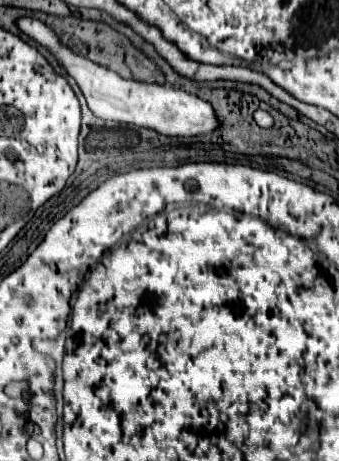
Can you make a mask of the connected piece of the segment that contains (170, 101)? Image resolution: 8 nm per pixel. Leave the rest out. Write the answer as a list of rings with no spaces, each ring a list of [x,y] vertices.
[[[29,17],[19,19],[19,29],[23,33],[27,33],[29,37],[33,37],[35,41],[39,41],[41,45],[49,47],[57,55],[59,63],[79,83],[89,109],[105,121],[127,123],[127,125],[137,125],[137,127],[151,127],[163,135],[199,135],[199,133],[215,131],[219,127],[213,107],[195,95],[189,95],[181,89],[173,89],[173,87],[165,87],[165,85],[127,81],[127,79],[119,77],[117,73],[69,51],[65,45],[59,43],[57,35],[45,23],[41,23],[37,19],[29,19]]]

